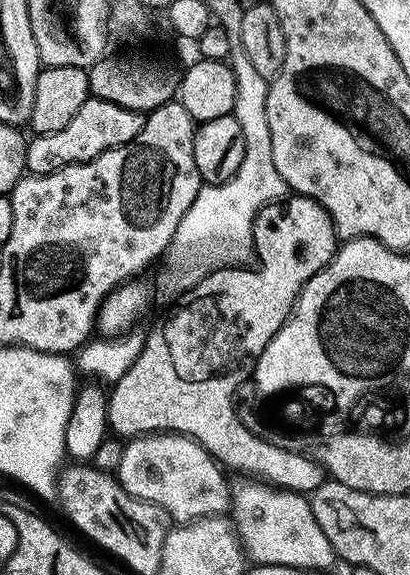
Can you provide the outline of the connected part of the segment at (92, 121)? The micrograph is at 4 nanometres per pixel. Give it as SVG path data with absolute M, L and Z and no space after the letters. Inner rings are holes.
M91 95L89 100L80 106L76 118L64 126L64 130L56 130L56 134L34 134L29 137L26 146L26 170L35 176L47 176L49 172L60 170L69 164L81 164L83 160L91 160L104 154L110 148L119 148L142 129L143 113L133 112L130 108L120 106L116 102L102 100Z

